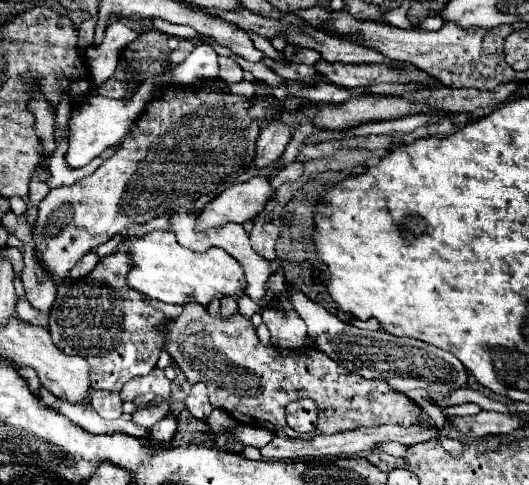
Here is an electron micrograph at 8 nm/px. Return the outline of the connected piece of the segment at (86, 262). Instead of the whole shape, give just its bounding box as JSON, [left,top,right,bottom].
[70,252,98,278]

